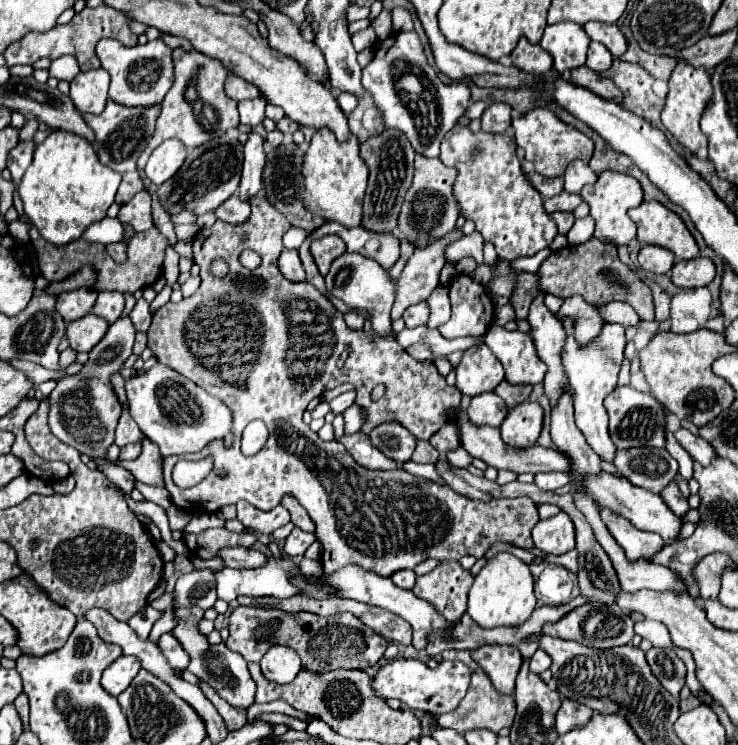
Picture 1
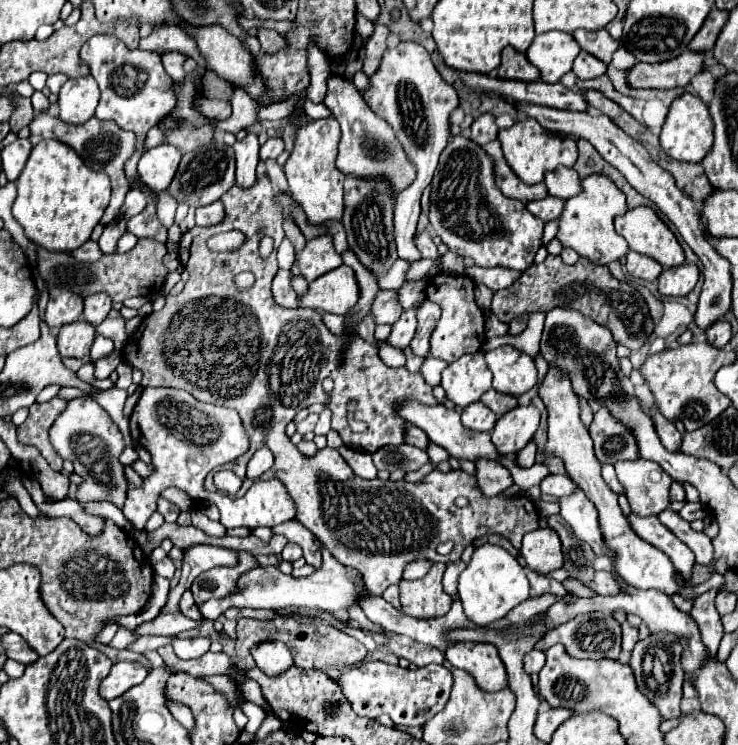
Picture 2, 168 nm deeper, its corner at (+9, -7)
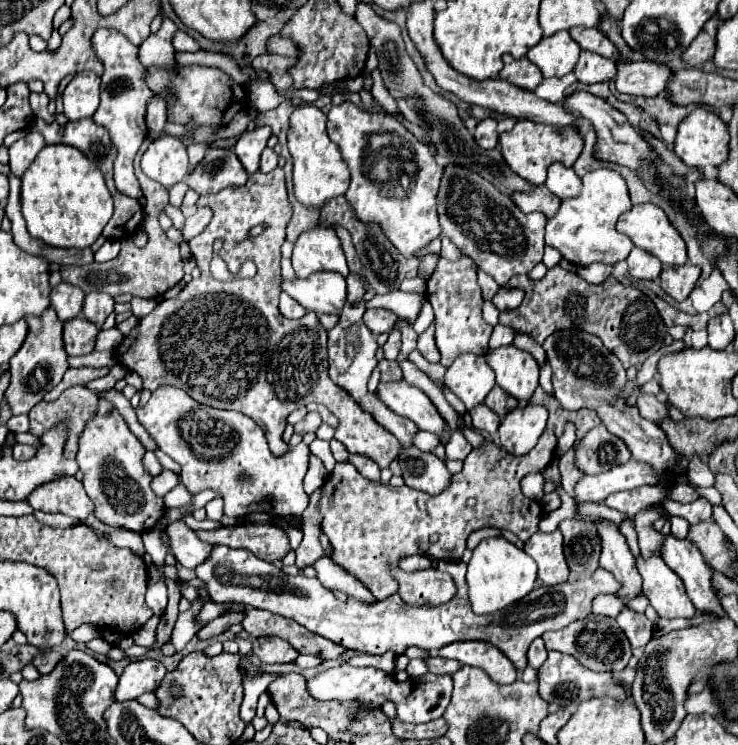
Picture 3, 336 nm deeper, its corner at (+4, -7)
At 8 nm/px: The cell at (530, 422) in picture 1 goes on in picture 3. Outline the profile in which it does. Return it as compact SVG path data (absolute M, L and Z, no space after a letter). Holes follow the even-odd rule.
M524 404L514 408L500 422L498 428L500 446L516 456L528 454L536 446L542 430L546 428L546 418L548 410L544 406Z

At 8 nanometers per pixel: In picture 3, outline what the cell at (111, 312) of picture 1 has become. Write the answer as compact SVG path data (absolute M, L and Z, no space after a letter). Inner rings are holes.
M92 292L86 294L86 302L84 302L84 316L94 322L96 326L102 326L104 320L108 318L108 314L114 310L114 298L104 294L104 292Z

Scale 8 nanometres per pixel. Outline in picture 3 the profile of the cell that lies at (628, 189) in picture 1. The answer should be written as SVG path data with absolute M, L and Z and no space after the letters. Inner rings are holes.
M600 168L592 170L582 178L582 192L576 198L562 200L562 206L554 218L546 224L546 244L554 246L566 260L578 266L588 266L592 262L614 264L624 260L634 248L632 240L616 232L616 220L620 214L632 208L628 198L628 188L622 176L614 170Z

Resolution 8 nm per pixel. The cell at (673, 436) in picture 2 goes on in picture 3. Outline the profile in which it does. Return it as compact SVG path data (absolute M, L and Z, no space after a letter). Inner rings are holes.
M640 392L636 404L638 404L640 416L644 416L646 420L650 420L650 422L654 422L654 424L660 424L662 420L670 418L670 416L668 416L668 406L666 406L664 402L660 402L654 394L644 394L644 392Z

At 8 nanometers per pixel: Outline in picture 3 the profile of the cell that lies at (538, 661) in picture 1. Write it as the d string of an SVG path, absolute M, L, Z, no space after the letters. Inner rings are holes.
M536 638L536 640L530 644L530 648L528 648L528 664L530 664L534 670L538 670L538 668L544 664L546 658L548 658L548 652L546 652L546 648L544 648L544 642L542 642L542 638Z

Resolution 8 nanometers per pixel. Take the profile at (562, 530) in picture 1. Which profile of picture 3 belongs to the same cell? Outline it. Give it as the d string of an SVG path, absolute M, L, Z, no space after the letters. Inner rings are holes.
M536 532L524 544L524 552L538 564L538 578L546 584L562 584L568 580L568 564L564 560L564 540L562 532Z

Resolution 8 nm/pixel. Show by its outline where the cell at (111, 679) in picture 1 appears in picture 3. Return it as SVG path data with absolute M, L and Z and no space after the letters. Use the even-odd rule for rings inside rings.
M142 658L130 662L120 676L116 688L116 700L132 700L146 692L154 692L160 686L164 674L166 668L158 660Z

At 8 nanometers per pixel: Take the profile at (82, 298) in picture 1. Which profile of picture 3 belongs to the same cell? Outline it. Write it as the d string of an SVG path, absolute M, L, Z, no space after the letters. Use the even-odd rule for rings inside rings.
M60 282L56 288L52 288L50 300L52 300L52 306L54 306L58 318L62 322L68 322L68 320L76 318L82 312L84 292L76 286L72 286L72 284Z

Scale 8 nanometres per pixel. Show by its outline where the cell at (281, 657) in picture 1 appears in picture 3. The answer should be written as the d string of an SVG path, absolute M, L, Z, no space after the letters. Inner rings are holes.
M256 638L254 640L254 654L266 662L266 664L284 664L294 662L298 658L298 652L284 642L282 638Z

